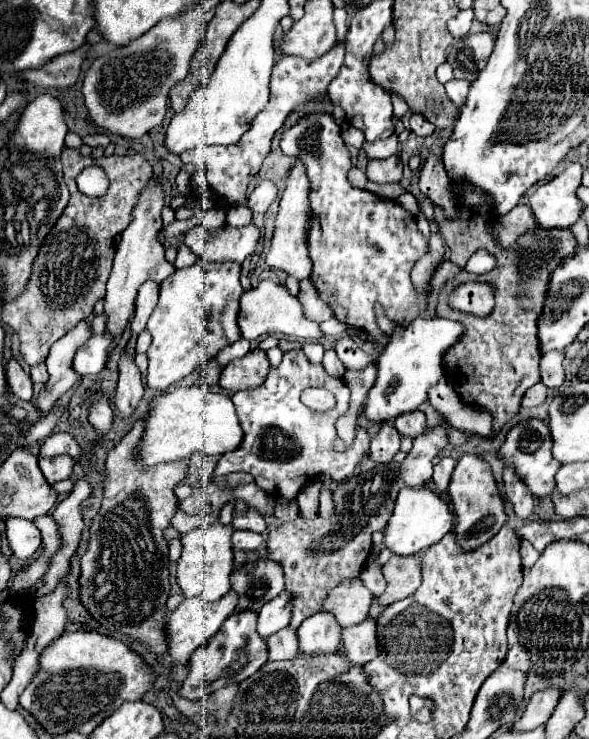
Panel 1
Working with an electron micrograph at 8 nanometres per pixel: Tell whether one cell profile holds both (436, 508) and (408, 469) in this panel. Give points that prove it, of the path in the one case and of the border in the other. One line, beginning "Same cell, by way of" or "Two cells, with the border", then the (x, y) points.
Two cells, with the border (383, 531), (383, 528), (388, 524), (388, 519), (392, 516), (399, 492), (403, 488), (426, 485)

